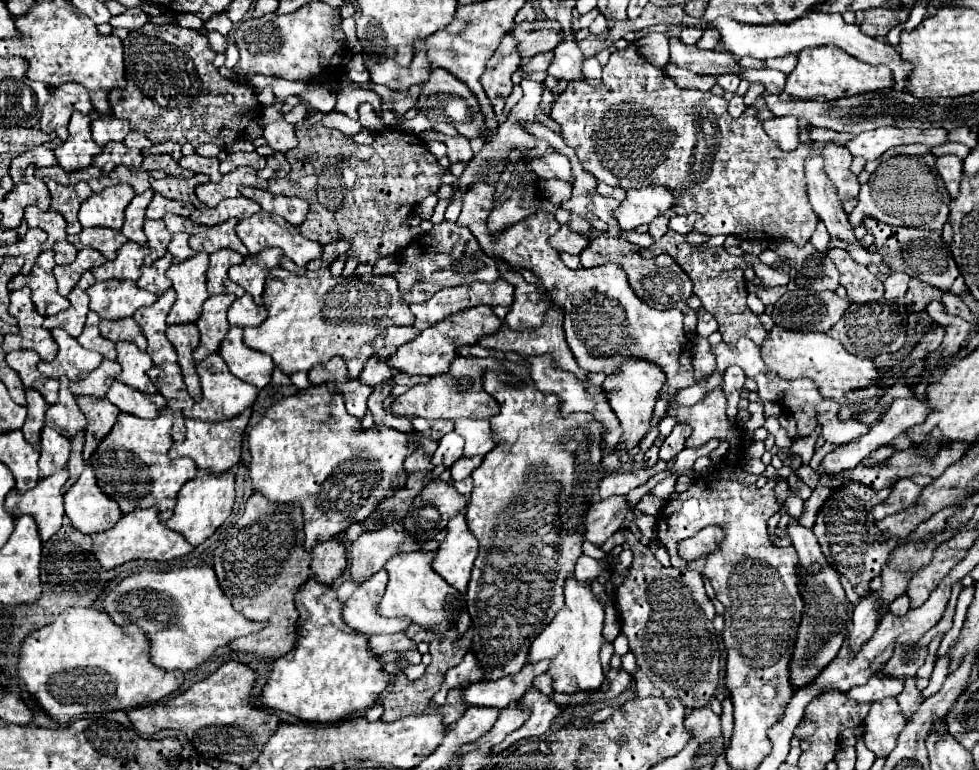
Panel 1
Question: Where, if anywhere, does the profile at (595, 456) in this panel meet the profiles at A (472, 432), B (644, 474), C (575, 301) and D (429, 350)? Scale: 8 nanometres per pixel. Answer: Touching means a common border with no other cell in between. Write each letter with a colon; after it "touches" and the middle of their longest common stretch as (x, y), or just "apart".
A: touches (492, 437)
B: touches (598, 485)
C: touches (568, 344)
D: touches (490, 334)

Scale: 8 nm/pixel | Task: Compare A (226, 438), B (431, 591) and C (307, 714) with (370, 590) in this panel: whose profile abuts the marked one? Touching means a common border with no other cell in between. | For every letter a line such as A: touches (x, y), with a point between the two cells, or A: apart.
A: apart
B: touches (382, 598)
C: touches (349, 625)

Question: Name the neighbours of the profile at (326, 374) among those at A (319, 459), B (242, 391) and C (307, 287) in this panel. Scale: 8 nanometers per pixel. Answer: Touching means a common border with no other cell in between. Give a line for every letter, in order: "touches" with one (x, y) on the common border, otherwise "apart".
A: touches (325, 382)
B: apart
C: touches (328, 362)

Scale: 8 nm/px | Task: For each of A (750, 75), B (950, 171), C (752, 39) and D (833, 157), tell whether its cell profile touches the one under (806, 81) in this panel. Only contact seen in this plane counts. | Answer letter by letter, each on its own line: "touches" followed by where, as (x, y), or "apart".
A: touches (785, 85)
B: apart
C: touches (852, 57)
D: apart

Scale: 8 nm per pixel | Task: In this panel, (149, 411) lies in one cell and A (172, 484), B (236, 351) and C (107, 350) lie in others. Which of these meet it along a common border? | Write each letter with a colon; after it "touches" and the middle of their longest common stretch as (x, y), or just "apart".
A: touches (143, 417)
B: apart
C: apart

